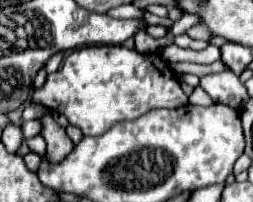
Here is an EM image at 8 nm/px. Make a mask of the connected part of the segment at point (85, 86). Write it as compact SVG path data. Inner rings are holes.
M85 46L73 50L61 68L47 76L43 88L33 92L33 102L43 104L59 114L63 114L69 124L77 126L83 136L99 136L107 132L113 124L123 120L135 120L141 114L155 110L155 108L179 108L187 104L187 96L181 90L179 82L173 76L169 64L159 58L159 54L139 54L137 50L129 50L125 46Z

